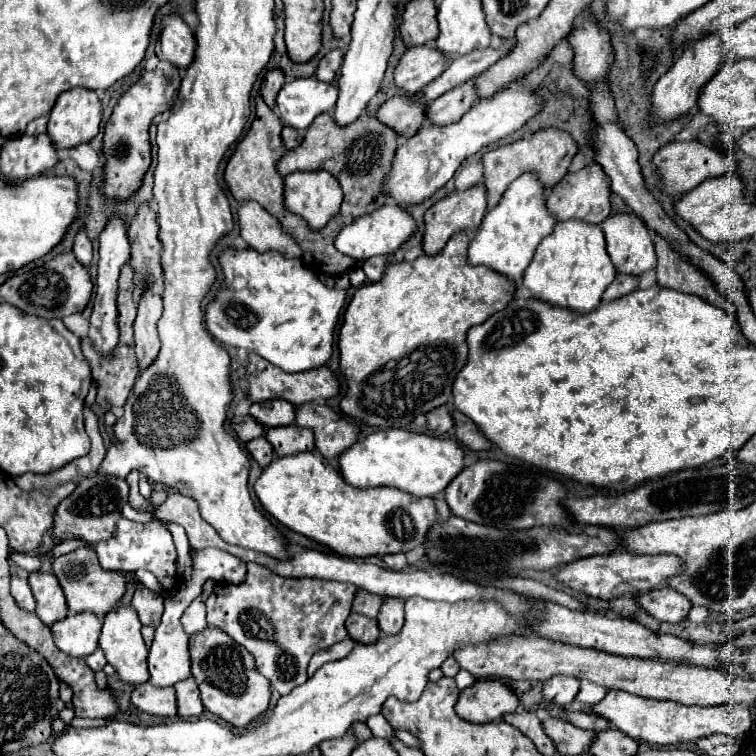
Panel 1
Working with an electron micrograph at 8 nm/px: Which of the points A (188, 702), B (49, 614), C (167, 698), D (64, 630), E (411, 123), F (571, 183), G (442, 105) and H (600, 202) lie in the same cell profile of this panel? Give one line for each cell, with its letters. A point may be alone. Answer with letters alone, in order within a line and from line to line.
A
B
C
D
E
F H
G

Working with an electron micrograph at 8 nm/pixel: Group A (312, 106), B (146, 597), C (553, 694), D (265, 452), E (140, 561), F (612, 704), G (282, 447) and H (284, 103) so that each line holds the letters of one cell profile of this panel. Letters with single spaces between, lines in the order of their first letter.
A H
B
C
D
E
F
G

